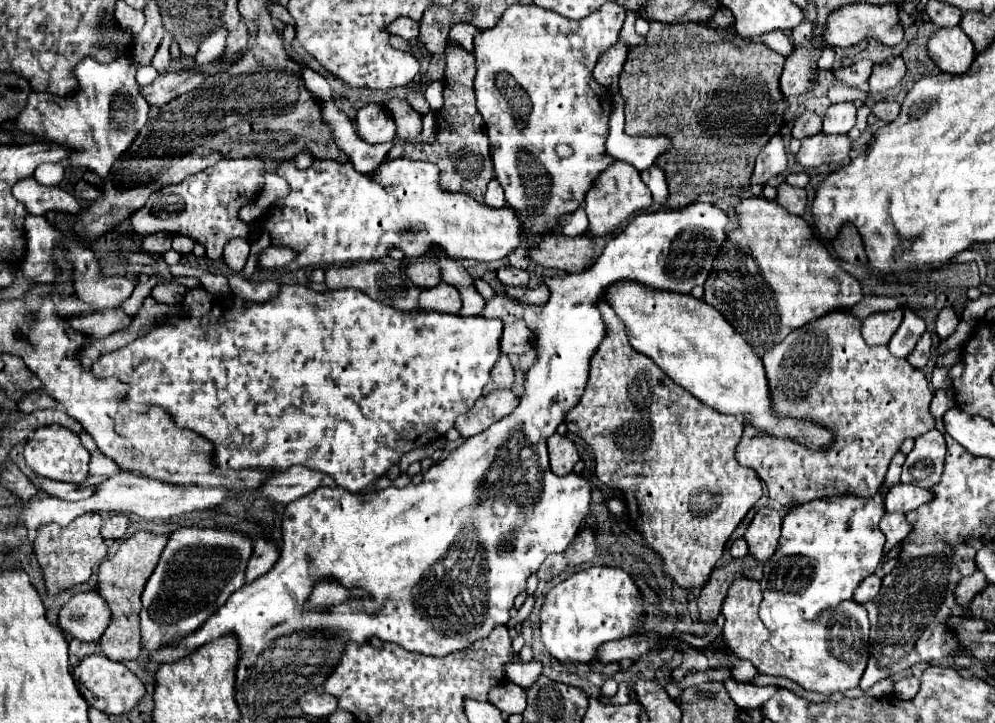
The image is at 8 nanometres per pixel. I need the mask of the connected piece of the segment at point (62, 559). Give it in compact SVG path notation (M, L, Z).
M90 513L90 515L82 515L74 519L74 523L66 527L58 527L50 523L38 529L38 537L34 541L34 553L44 571L44 583L46 583L48 595L54 597L68 591L74 585L86 583L92 573L92 567L106 559L108 547L100 535L100 527L102 527L100 515Z

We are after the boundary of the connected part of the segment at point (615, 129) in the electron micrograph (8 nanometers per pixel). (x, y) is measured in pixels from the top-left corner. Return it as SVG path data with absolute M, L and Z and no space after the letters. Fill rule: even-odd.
M622 93L614 95L612 110L609 119L608 141L606 141L606 151L608 155L632 163L634 167L646 167L652 165L666 147L670 147L670 137L668 135L658 135L650 139L636 139L628 137L624 130L624 97Z

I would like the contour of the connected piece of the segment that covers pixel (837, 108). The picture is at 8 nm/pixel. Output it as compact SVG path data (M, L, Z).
M836 103L830 105L824 123L822 133L848 133L856 123L856 107L852 103Z

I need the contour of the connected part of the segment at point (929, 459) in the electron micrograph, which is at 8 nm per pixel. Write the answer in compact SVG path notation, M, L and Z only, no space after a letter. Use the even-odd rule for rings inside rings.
M928 431L914 439L914 449L908 453L902 467L902 483L932 489L940 483L947 452L944 435L940 431Z

